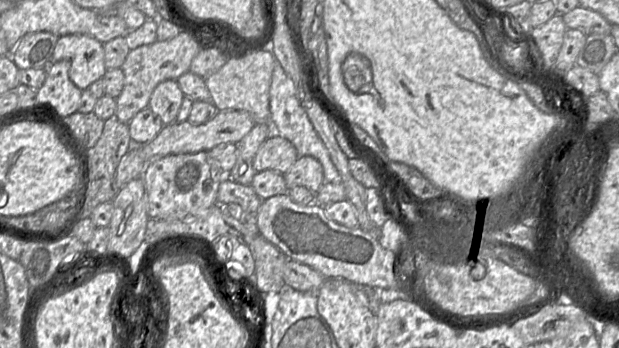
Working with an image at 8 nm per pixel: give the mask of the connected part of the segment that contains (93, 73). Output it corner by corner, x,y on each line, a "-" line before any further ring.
82,35
60,36
53,50
51,62
70,62
69,78
81,90
86,90
106,72
103,43

